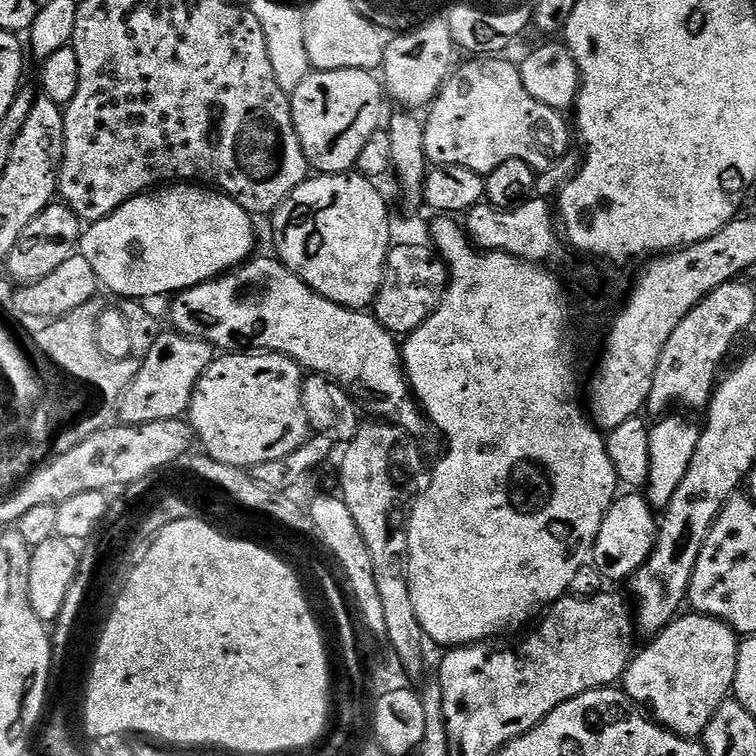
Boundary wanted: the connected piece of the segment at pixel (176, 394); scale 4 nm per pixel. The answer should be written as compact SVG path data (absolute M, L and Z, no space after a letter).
M175 330L160 332L158 342L145 356L124 399L118 405L120 420L125 424L149 424L163 420L179 420L187 413L196 383L216 359L218 352L205 340L184 336Z

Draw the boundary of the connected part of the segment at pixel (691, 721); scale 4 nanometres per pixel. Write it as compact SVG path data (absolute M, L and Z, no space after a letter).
M681 614L649 640L652 641L649 642L648 648L642 649L641 652L639 649L624 671L624 692L661 727L676 733L677 736L703 737L706 726L710 726L710 718L714 718L718 706L722 706L732 692L732 683L736 677L736 659L740 649L737 633L732 631L731 626L713 616Z

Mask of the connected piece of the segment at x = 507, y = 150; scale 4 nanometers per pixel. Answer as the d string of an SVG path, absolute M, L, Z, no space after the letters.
M504 58L488 59L492 60L485 64L480 60L460 64L431 105L432 117L427 117L424 125L426 140L432 140L432 144L425 144L429 165L466 166L466 170L489 174L495 173L502 162L522 159L535 173L548 172L569 155L569 121L567 124L557 109L531 96L515 63L507 64Z

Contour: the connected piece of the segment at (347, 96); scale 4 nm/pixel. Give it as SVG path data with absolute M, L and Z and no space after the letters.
M362 69L313 70L302 86L290 94L290 99L294 130L302 142L302 150L309 165L320 174L351 173L358 162L358 154L362 154L362 146L366 146L370 134L381 127L385 115L385 89L371 71Z

